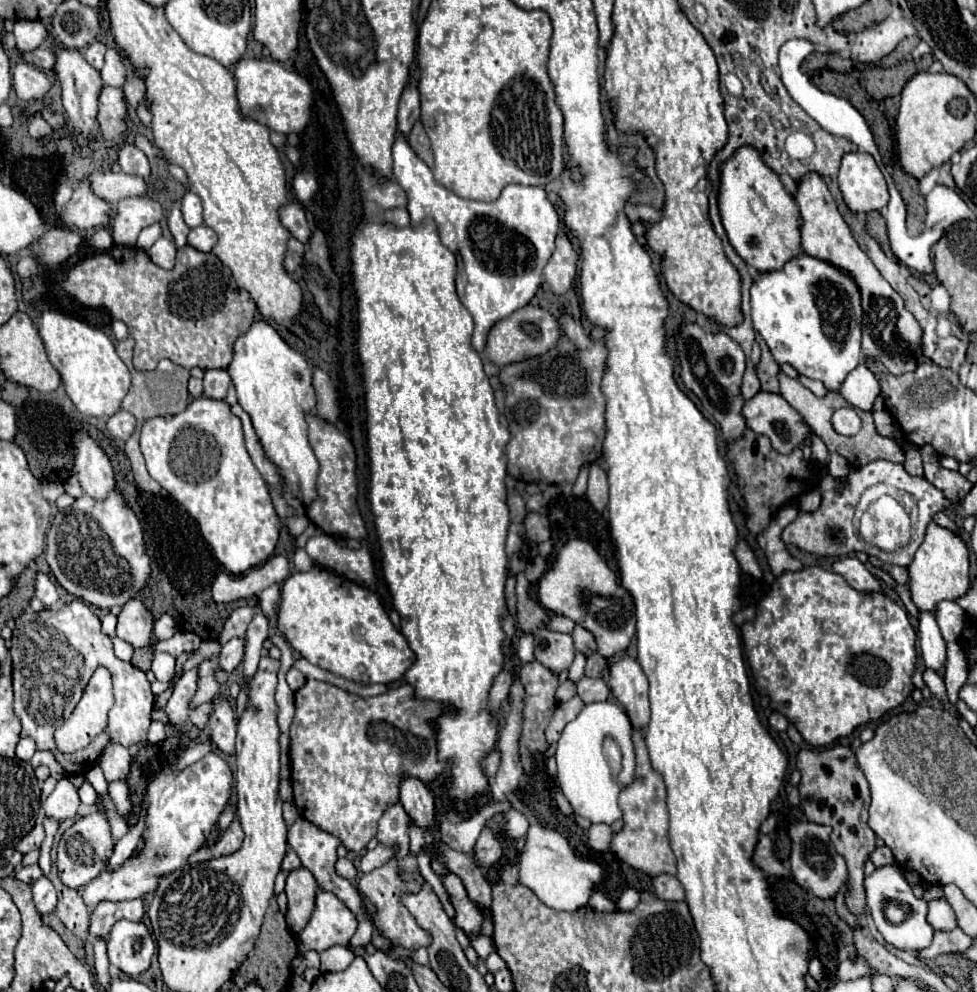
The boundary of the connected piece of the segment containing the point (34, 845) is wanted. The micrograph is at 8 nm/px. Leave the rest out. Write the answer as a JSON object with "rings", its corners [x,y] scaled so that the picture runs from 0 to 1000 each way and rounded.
{"rings":[[[38,829],[38,833],[34,833],[34,837],[17,851],[17,857],[19,857],[21,861],[28,861],[28,859],[32,859],[32,857],[38,857],[38,855],[42,853],[44,845],[46,845],[44,833],[42,833],[42,829]]]}

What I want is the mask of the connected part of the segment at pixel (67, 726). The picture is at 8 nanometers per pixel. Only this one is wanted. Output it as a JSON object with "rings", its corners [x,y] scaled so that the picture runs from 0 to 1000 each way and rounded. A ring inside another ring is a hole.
{"rings":[[[101,671],[91,685],[83,708],[77,712],[75,720],[56,738],[56,748],[62,758],[75,758],[77,748],[91,748],[110,730],[110,718],[116,712],[114,679],[110,673]]]}

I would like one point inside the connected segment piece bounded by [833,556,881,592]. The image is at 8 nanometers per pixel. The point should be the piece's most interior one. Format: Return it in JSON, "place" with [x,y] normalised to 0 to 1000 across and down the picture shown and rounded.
{"place":[875,578]}

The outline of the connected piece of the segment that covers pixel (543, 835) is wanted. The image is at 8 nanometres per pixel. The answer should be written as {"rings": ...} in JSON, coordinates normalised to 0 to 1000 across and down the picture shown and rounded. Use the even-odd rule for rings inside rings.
{"rings":[[[544,831],[539,839],[539,851],[533,859],[533,879],[531,889],[544,895],[556,911],[568,917],[586,919],[601,913],[605,901],[615,891],[617,879],[615,873],[607,867],[595,865],[586,859],[578,843],[568,837],[556,835],[554,831]]]}

